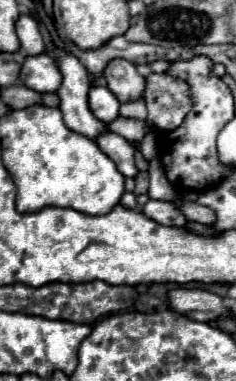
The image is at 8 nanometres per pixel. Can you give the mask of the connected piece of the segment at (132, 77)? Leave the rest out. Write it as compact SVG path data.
M114 59L104 67L106 87L116 95L120 103L138 99L144 95L144 77L126 59Z

